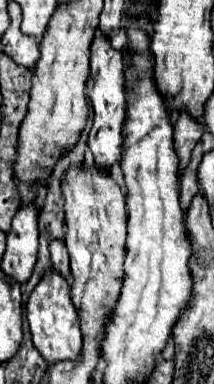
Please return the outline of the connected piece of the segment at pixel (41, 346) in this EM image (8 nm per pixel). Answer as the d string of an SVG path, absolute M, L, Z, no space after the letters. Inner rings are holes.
M53 240L49 246L49 252L51 252L53 270L47 270L41 276L35 290L31 292L29 302L27 302L27 320L29 320L35 348L49 364L53 364L59 360L75 360L81 352L83 338L81 338L81 328L79 328L79 314L77 314L77 310L71 302L71 296L69 296L69 282L65 280L71 276L67 248L63 242ZM61 274L65 274L65 278Z

